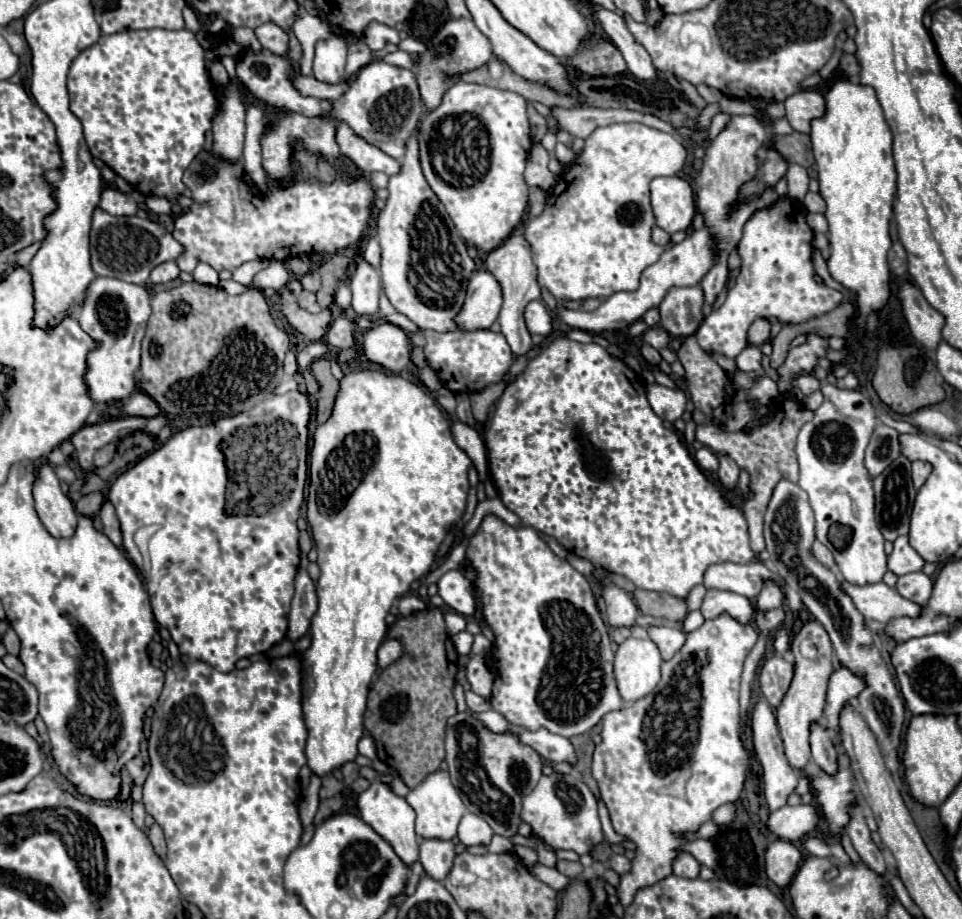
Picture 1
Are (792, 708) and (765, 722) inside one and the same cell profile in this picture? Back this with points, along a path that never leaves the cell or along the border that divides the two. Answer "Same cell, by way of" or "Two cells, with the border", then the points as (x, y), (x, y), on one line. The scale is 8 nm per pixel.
Two cells, with the border (775, 709), (774, 712), (776, 713), (780, 736), (783, 740), (785, 757), (787, 758), (787, 761), (791, 764), (791, 767), (800, 774)

